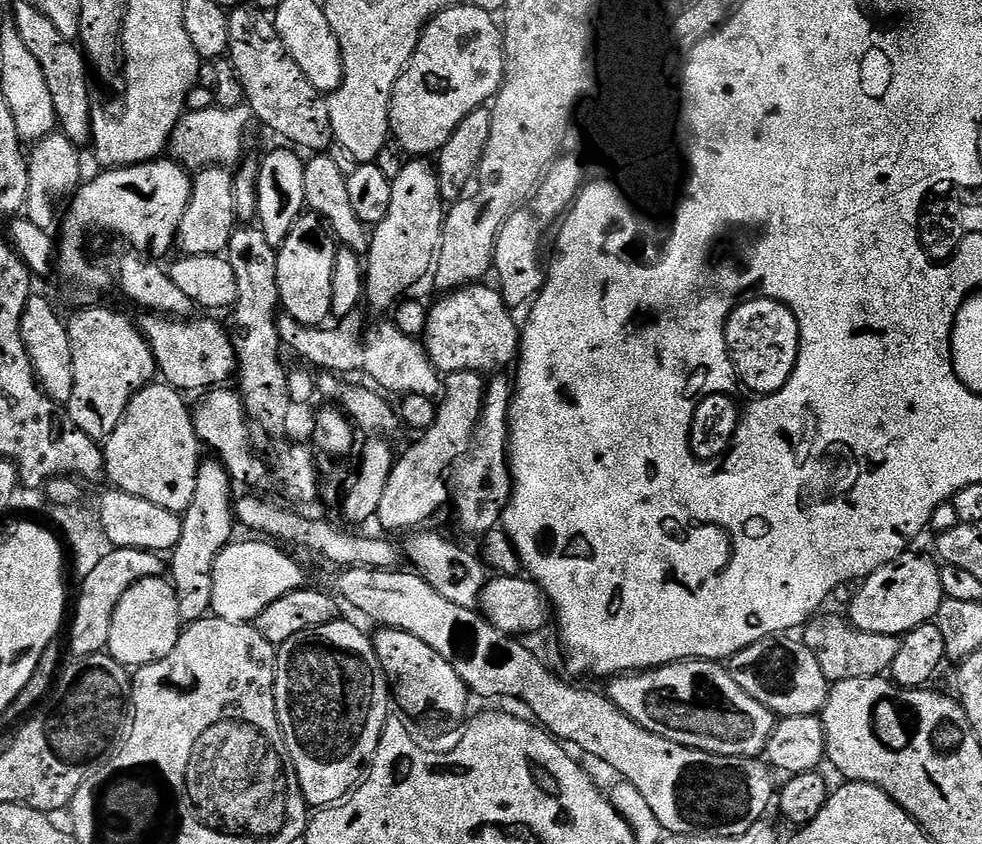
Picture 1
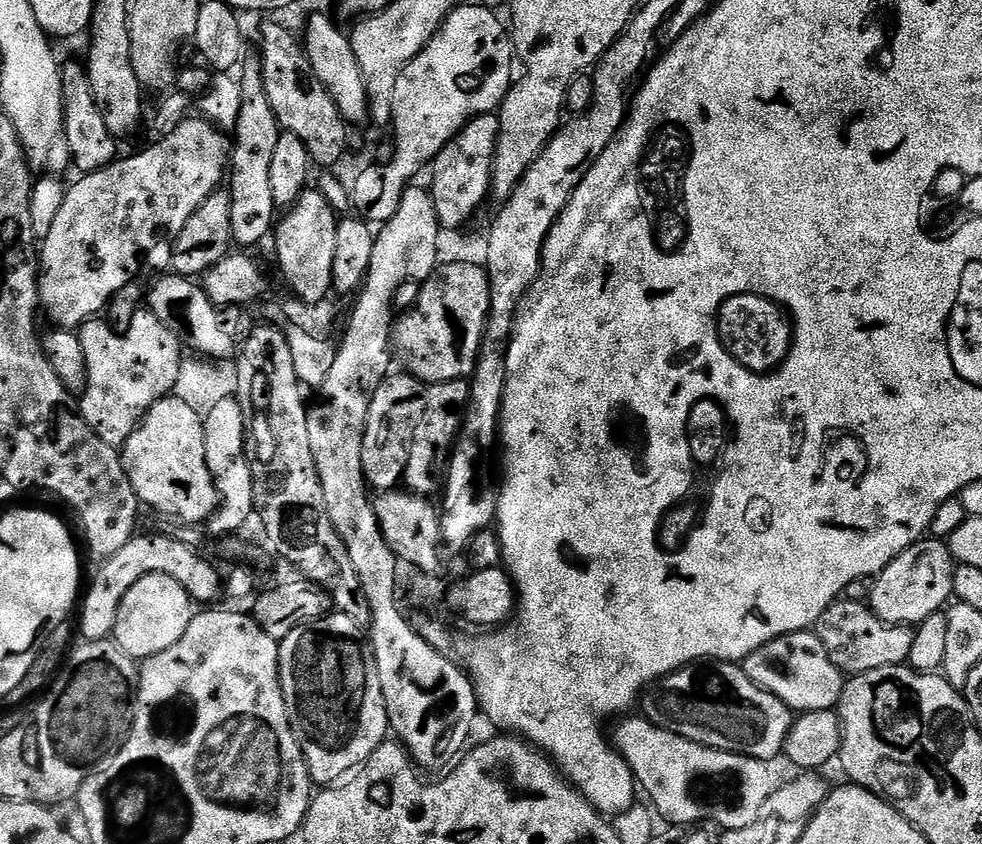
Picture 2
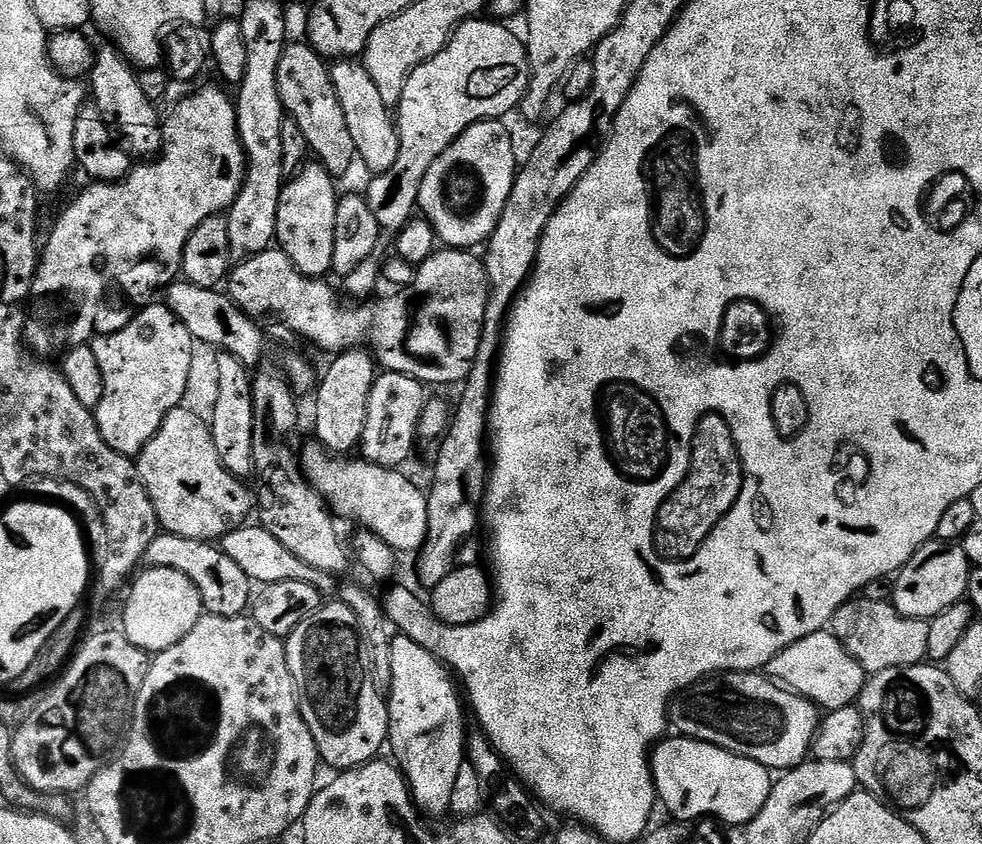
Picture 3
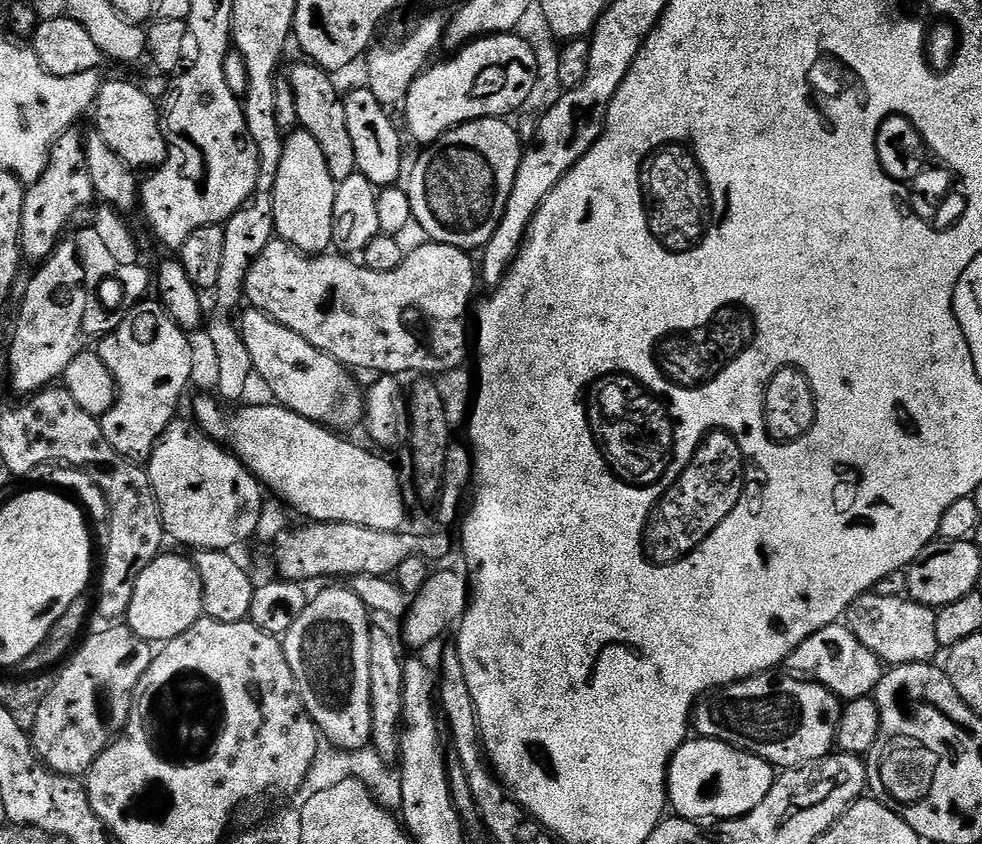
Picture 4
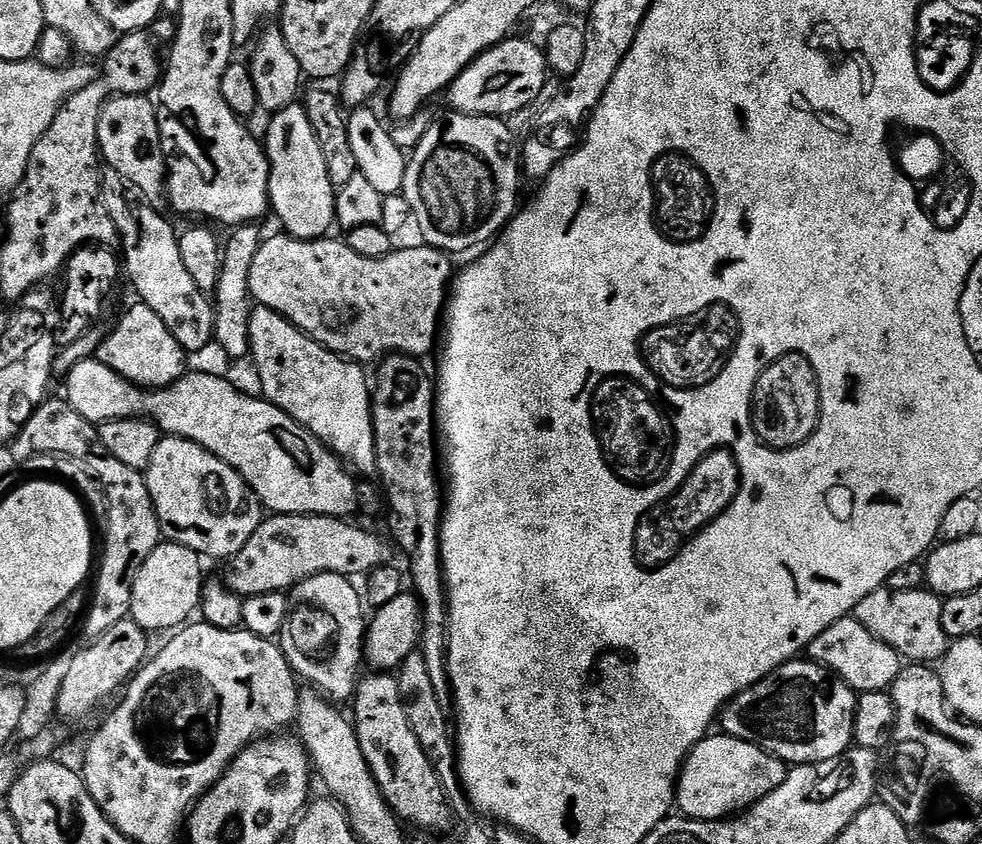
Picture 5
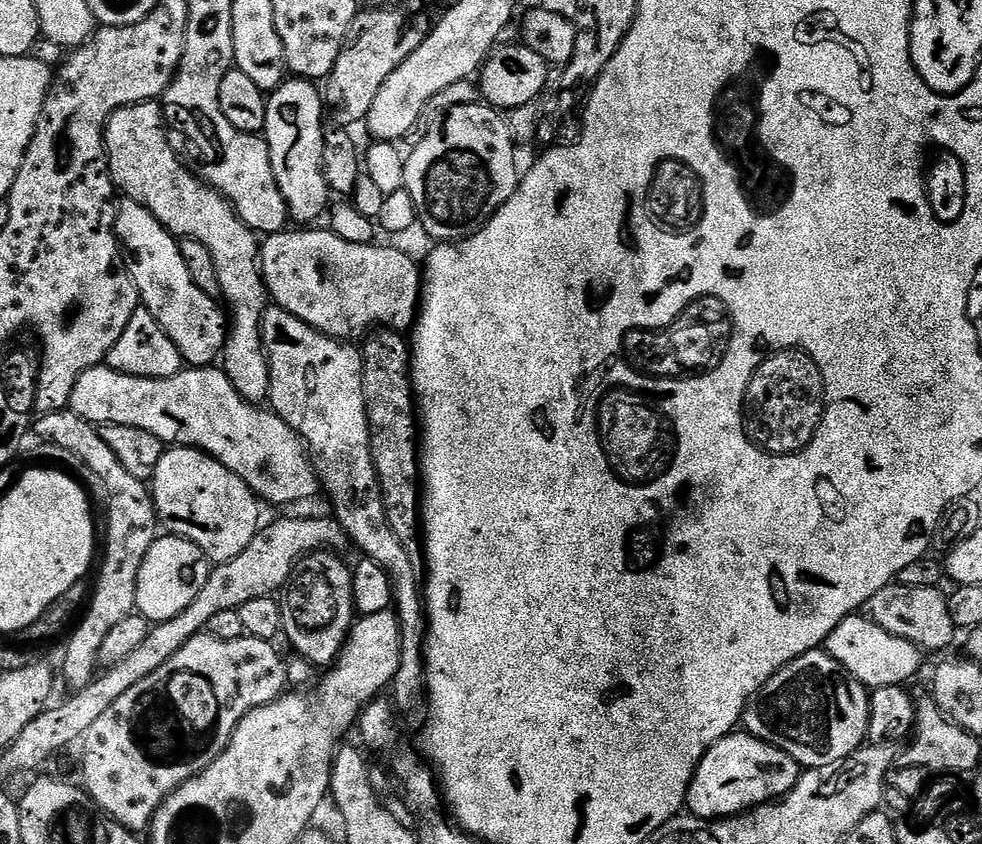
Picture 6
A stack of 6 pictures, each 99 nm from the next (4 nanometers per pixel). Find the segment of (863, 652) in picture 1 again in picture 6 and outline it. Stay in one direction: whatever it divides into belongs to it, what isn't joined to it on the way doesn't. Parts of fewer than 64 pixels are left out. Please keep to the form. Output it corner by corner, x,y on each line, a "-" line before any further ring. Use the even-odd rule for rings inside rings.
898,582
888,584
874,598
864,603
862,612
882,630
890,630
898,638
906,638
917,644
925,653
940,652
952,644
958,629
948,605
949,597
940,593
939,587
902,586

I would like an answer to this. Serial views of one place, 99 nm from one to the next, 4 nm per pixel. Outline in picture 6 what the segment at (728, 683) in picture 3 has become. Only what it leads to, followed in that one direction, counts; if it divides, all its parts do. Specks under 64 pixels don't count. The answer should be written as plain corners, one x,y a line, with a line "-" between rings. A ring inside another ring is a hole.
817,650
802,654
796,660
791,660
784,668
780,668
766,682
766,686
761,688
758,697
758,703
755,705
756,713
752,716
752,721
746,725
747,731
751,735
756,736
759,740
767,740
768,743
776,748
781,748
786,754
790,754
790,758
794,758
800,763
801,769
807,770
810,768
821,768
822,766
830,766
834,762
842,762
848,756
860,751
862,745
868,739
868,697
869,689
864,687
862,682
858,682
850,673
845,670
837,660
831,656
826,650

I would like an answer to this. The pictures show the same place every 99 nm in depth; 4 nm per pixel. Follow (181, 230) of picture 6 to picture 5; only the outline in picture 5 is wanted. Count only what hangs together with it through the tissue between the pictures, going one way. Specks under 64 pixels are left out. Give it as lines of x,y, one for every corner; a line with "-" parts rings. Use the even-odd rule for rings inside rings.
147,95
142,96
114,96
104,105
100,121
98,122
98,142
100,143
100,154
103,163
113,172
119,173
121,177
132,187
137,188
144,196
156,200
165,195
166,192
166,156
160,153
162,141
160,139
160,120
156,112
158,108
155,103
148,101

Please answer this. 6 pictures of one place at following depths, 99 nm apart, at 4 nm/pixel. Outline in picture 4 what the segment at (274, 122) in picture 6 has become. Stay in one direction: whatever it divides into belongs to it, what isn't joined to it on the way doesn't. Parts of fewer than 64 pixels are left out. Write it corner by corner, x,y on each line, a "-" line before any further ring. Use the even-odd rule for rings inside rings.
293,130
283,137
282,162
272,191
275,235
299,252
324,254
333,247
334,202
338,181
330,178
326,158
318,142
303,130

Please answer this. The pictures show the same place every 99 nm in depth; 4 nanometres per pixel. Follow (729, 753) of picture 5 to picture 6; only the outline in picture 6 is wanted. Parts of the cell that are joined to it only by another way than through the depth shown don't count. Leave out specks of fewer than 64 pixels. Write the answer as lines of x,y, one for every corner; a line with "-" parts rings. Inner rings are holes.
736,730
731,736
722,737
701,758
688,790
686,808
691,815
701,816
703,820
738,816
785,796
798,783
801,775
800,763
790,758
790,754
747,731

